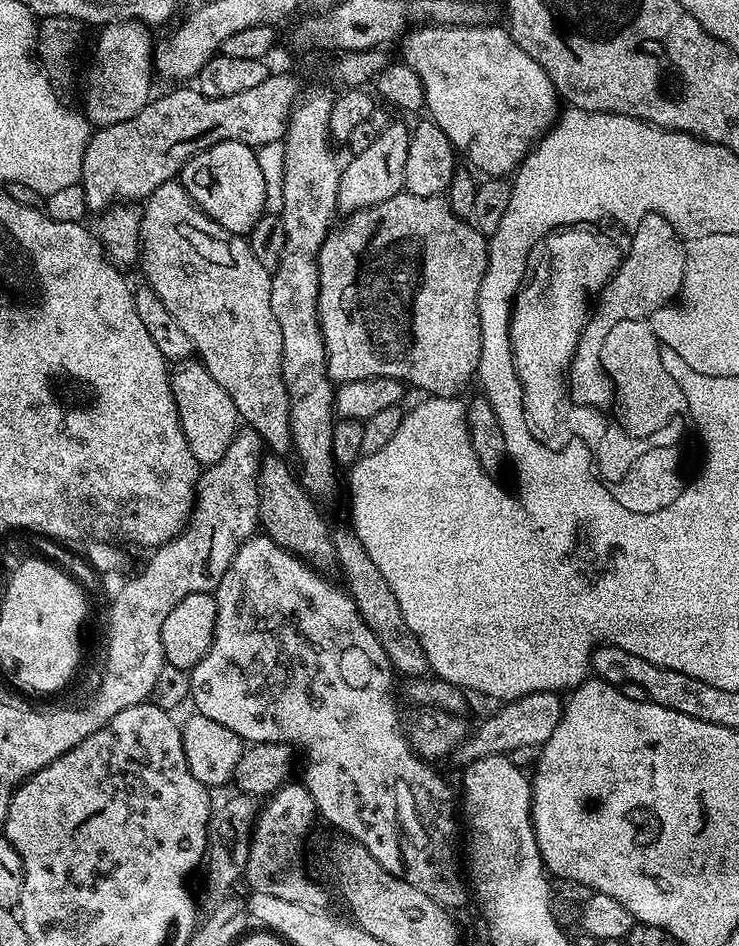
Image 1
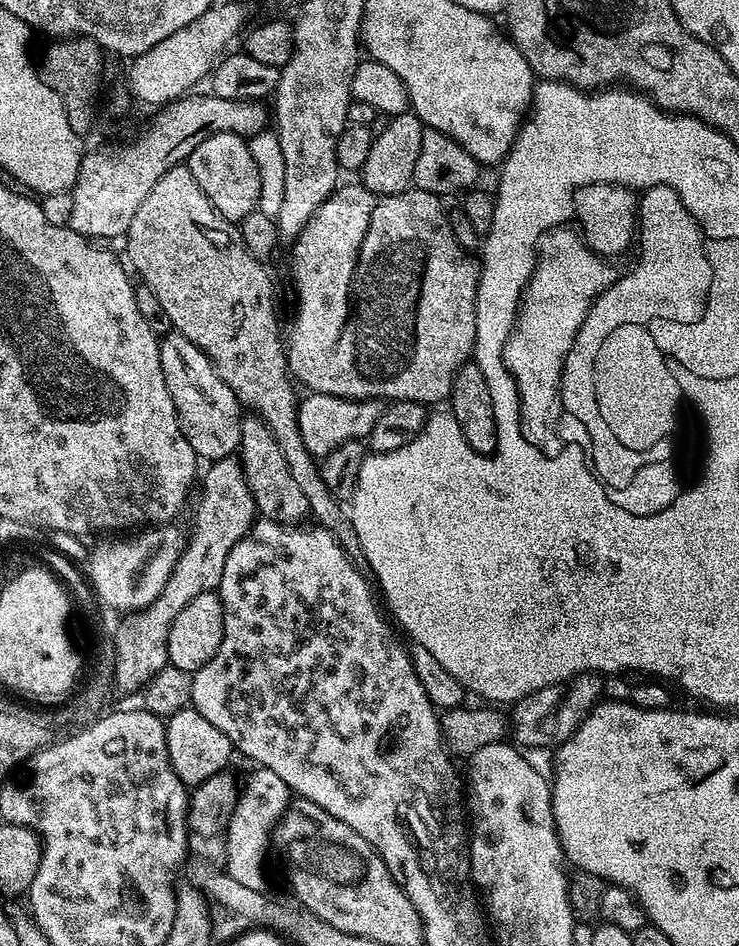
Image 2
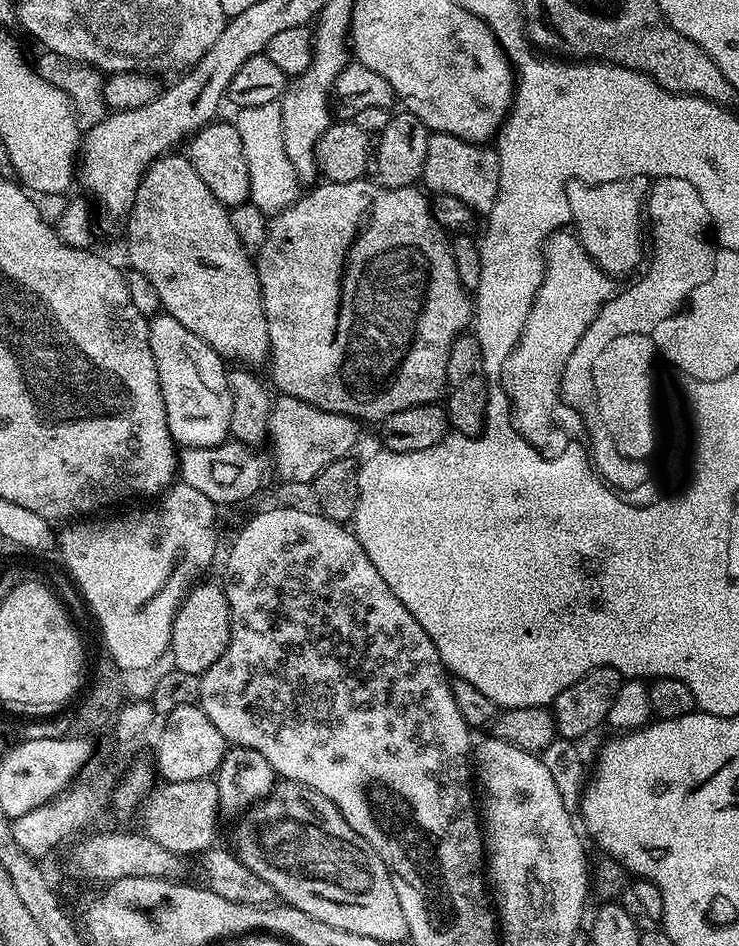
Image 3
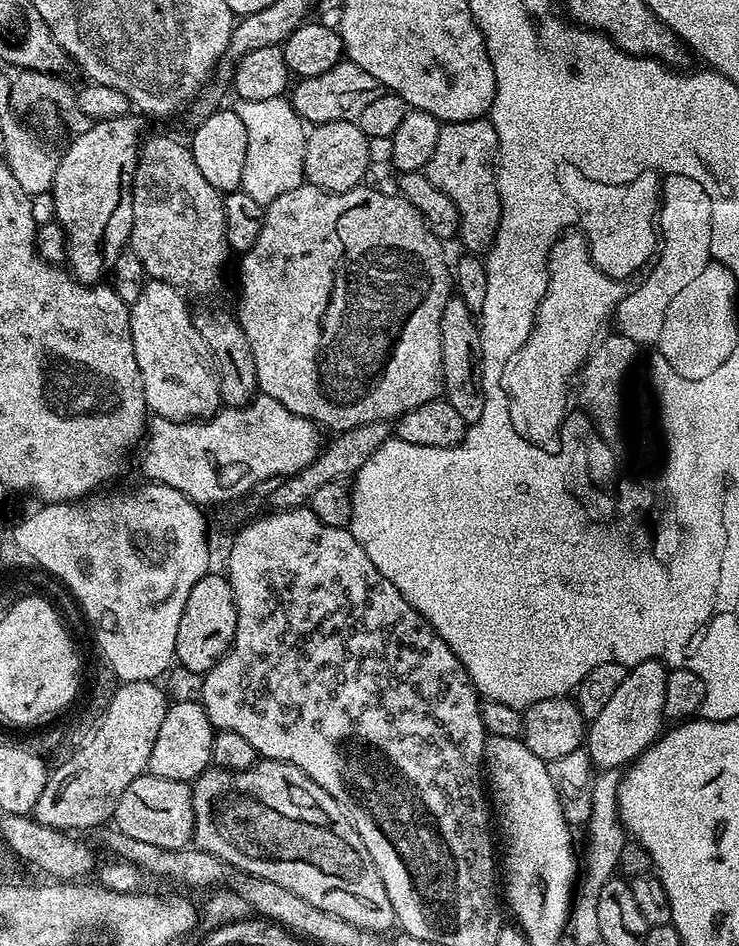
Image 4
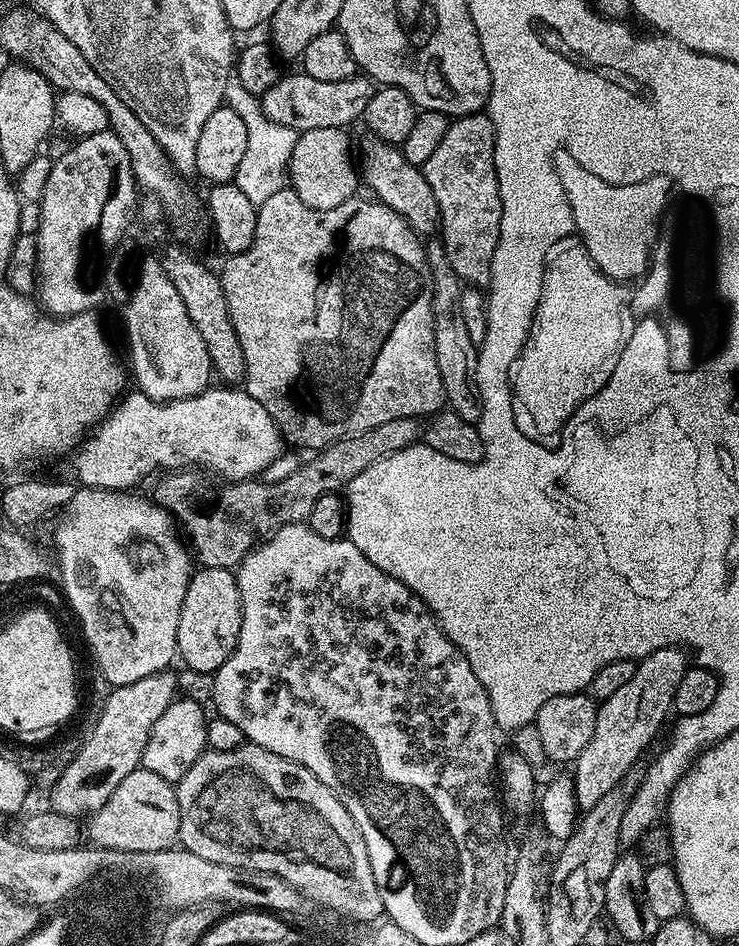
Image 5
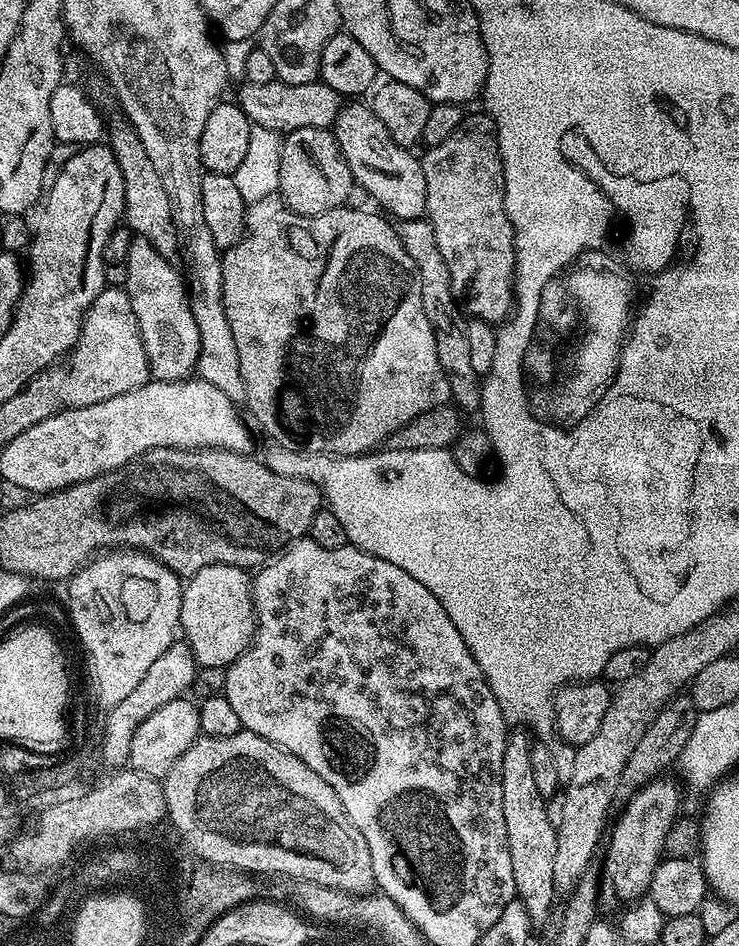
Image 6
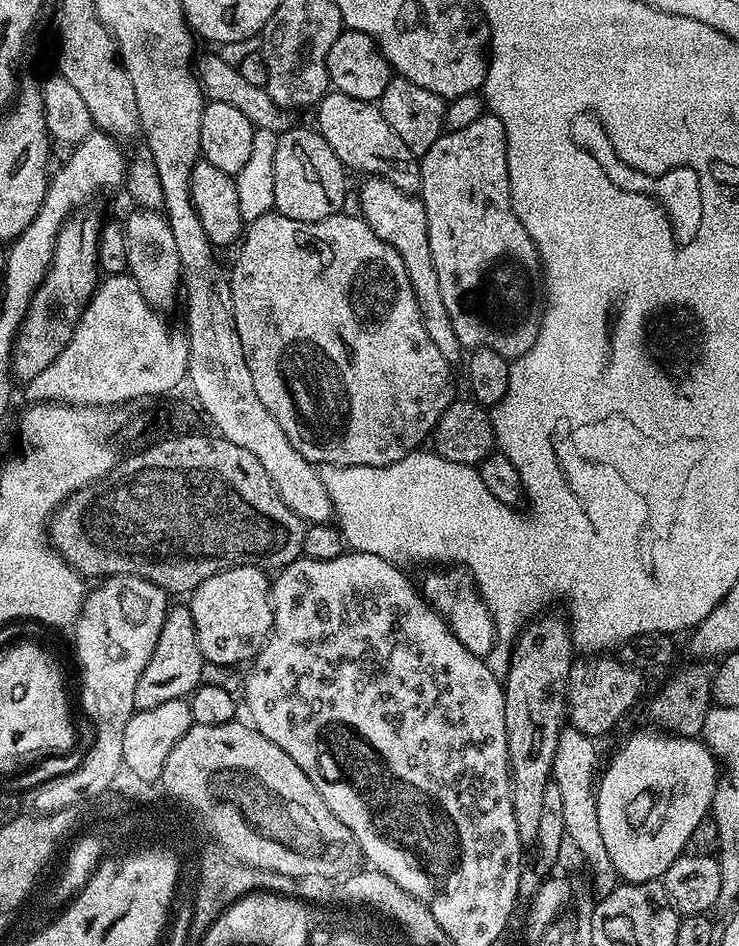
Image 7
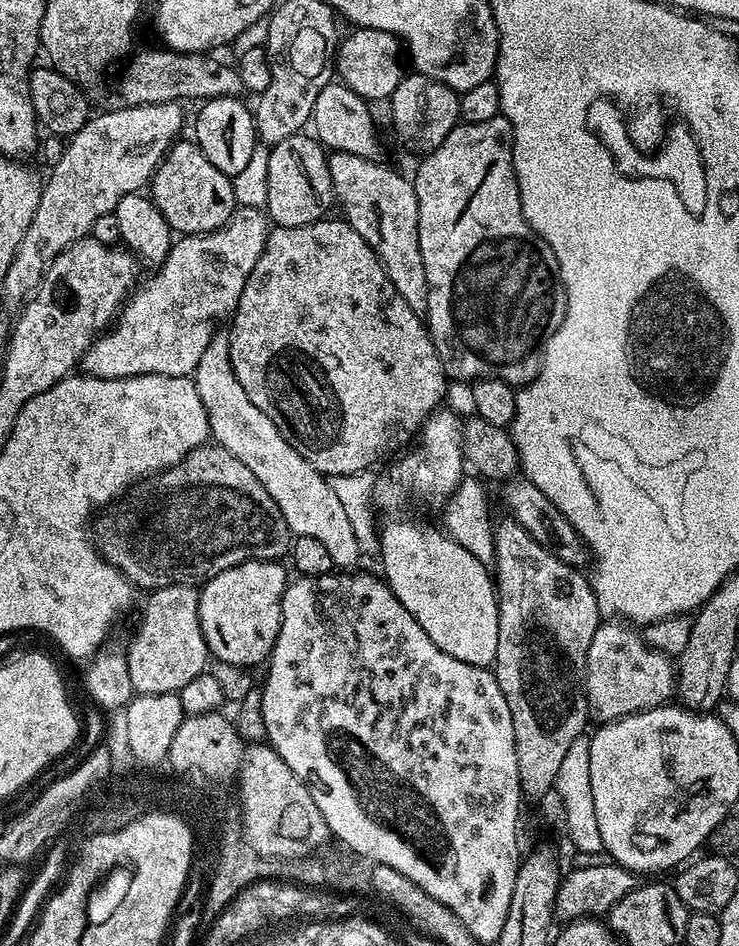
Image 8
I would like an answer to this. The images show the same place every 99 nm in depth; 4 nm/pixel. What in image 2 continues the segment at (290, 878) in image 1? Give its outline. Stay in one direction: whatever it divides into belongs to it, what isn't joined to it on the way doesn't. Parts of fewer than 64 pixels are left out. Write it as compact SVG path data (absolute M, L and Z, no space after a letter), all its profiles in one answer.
M259 766L251 769L245 780L242 780L240 797L228 819L228 827L224 840L224 856L228 859L226 871L234 878L234 882L242 882L242 886L250 886L250 890L265 891L269 886L268 876L264 873L264 859L270 856L270 841L276 823L280 821L290 807L290 789L274 770Z

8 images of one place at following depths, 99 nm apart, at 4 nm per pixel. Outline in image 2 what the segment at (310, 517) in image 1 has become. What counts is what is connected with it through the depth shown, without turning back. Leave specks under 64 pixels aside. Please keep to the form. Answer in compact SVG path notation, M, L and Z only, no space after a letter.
M251 414L245 415L240 421L238 459L256 503L256 511L263 519L289 526L299 525L309 519L306 494L302 494L294 474L290 474L290 466L286 466L286 454L282 454L278 438L270 434L270 426L266 426L266 422Z

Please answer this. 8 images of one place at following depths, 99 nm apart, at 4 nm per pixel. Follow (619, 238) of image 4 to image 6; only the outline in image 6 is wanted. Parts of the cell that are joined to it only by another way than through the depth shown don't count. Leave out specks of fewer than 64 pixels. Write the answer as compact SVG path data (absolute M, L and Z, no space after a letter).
M587 139L569 140L563 153L572 165L580 167L596 185L600 186L600 189L612 199L614 208L622 206L632 218L634 224L634 232L630 238L632 262L640 268L658 268L664 264L671 256L680 220L684 214L684 202L689 199L689 186L686 180L680 176L671 176L642 182L632 178L615 177L598 162L598 154Z

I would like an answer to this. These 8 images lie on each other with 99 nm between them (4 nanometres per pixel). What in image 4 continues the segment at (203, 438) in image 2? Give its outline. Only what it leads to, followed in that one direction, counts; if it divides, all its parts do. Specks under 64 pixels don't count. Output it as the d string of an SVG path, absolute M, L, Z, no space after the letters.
M149 279L144 285L144 292L138 294L138 302L130 305L132 317L130 330L134 342L134 358L138 358L138 370L144 383L144 397L148 403L149 413L153 417L161 416L167 420L203 420L219 412L220 379L216 367L212 364L212 355L202 342L202 334L192 321L193 313L188 312L188 304L177 289L161 280Z

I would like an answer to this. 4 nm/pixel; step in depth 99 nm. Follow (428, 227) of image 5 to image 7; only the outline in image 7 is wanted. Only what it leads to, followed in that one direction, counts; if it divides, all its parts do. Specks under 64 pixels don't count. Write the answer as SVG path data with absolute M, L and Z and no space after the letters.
M329 90L324 93L320 103L315 105L315 112L316 131L322 138L326 138L326 142L330 142L330 150L338 154L345 169L353 173L364 172L365 177L377 176L386 182L392 182L403 192L419 193L419 159L410 150L406 150L406 142L402 142L402 138L390 130L386 118L382 118L379 107L373 101L350 98L350 94Z

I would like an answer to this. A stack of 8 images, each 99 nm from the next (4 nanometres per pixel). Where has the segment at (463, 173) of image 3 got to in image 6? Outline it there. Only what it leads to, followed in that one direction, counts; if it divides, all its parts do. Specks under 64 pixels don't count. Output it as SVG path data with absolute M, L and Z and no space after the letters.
M487 114L479 115L465 115L446 142L423 153L420 165L426 174L426 219L434 226L438 250L450 266L456 304L465 317L496 326L514 311L516 235L504 209L504 171L496 123Z

